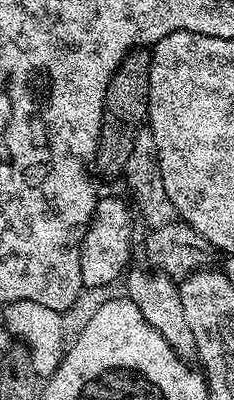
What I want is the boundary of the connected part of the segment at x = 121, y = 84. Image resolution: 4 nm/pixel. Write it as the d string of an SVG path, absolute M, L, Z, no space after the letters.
M146 48L131 50L112 76L110 87L104 96L102 131L98 141L98 154L94 158L94 166L99 175L102 173L114 178L117 174L119 177L125 171L128 164L128 152L132 152L132 144L136 140L138 131L143 129L144 123L147 121L150 112L150 101L148 100L150 55L151 51Z

